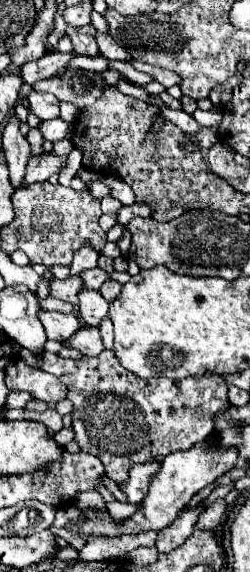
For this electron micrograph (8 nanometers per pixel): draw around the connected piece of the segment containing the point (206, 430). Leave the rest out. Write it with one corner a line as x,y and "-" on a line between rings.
21,349
19,357
27,361
27,365
43,369
55,375
67,389
69,399
73,401
73,429
75,441
79,443
81,451
99,457
105,465
105,475
113,479
119,487
127,483
129,469
137,463
147,463
153,459
163,459
173,451
183,451
193,447
195,443
203,441
215,431
215,417
221,411
231,407
227,399
227,383
221,375
205,373
203,377
189,377
189,379
165,379
165,377
135,377
135,373
127,373
119,359
115,359
113,351
105,349
99,357
81,357
81,359
63,359
55,353
31,353
29,349

